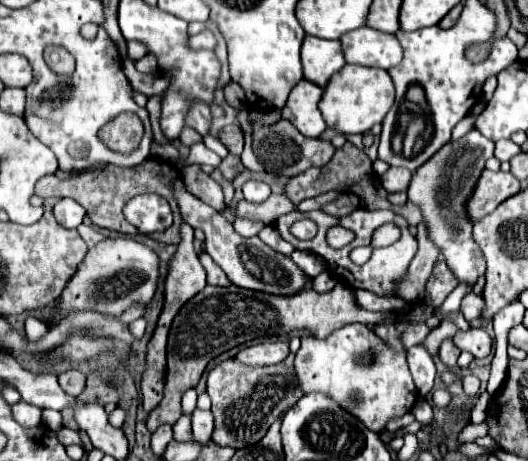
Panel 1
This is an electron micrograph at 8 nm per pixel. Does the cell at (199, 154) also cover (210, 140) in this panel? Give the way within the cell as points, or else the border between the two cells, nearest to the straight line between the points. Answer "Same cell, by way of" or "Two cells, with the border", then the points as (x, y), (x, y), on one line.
Two cells, with the border (202, 141), (209, 150), (218, 154), (222, 159)

